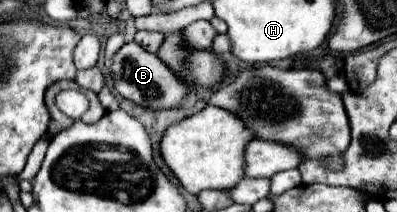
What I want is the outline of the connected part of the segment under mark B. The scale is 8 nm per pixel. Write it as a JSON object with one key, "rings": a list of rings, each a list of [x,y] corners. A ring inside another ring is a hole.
{"rings":[[[128,42],[124,44],[112,60],[110,72],[114,76],[114,90],[116,94],[132,100],[134,104],[146,106],[146,108],[176,108],[184,102],[184,98],[188,96],[188,86],[184,82],[180,82],[170,68],[156,56],[146,52],[144,48],[140,48],[136,42]]]}

